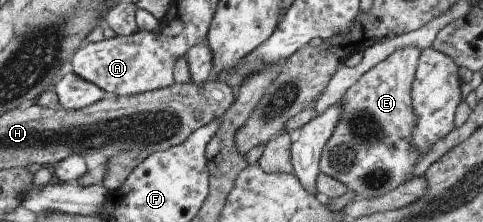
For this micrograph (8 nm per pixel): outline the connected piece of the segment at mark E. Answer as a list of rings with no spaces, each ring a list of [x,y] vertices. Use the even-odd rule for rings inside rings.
[[[418,46],[398,48],[385,60],[363,74],[339,100],[343,108],[341,118],[321,153],[320,172],[338,180],[359,197],[379,198],[379,196],[389,194],[413,176],[415,166],[424,156],[419,154],[419,150],[411,147],[411,138],[417,126],[417,118],[413,112],[411,85],[415,80],[417,62],[421,52],[422,48]]]

